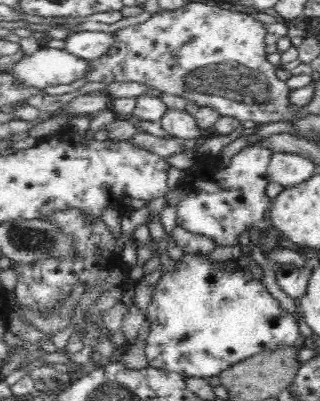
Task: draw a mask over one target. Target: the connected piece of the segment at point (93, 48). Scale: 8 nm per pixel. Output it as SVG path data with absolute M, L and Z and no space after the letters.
M73 32L65 39L65 50L85 60L93 61L107 55L113 45L113 32Z

